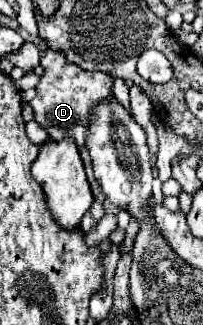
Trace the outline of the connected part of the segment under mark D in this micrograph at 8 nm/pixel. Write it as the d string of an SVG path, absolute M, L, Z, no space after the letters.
M47 49L41 55L41 67L45 69L45 75L41 77L41 83L35 87L37 97L31 101L31 107L35 111L35 121L49 131L51 141L61 141L65 137L71 137L79 147L83 147L89 123L89 111L93 103L111 97L111 75L101 71L79 69L79 65L67 63L63 53L55 53L51 49Z

